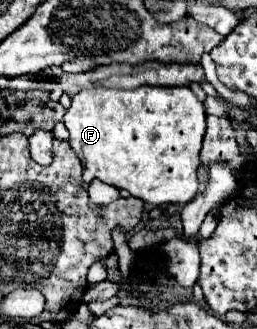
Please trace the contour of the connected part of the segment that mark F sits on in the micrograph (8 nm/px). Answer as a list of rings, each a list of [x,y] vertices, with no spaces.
[[[139,86],[137,90],[85,88],[73,96],[63,122],[69,130],[69,146],[79,160],[83,156],[85,184],[91,184],[91,180],[97,178],[119,190],[127,190],[153,206],[187,204],[195,198],[201,140],[205,134],[205,110],[189,86]]]

